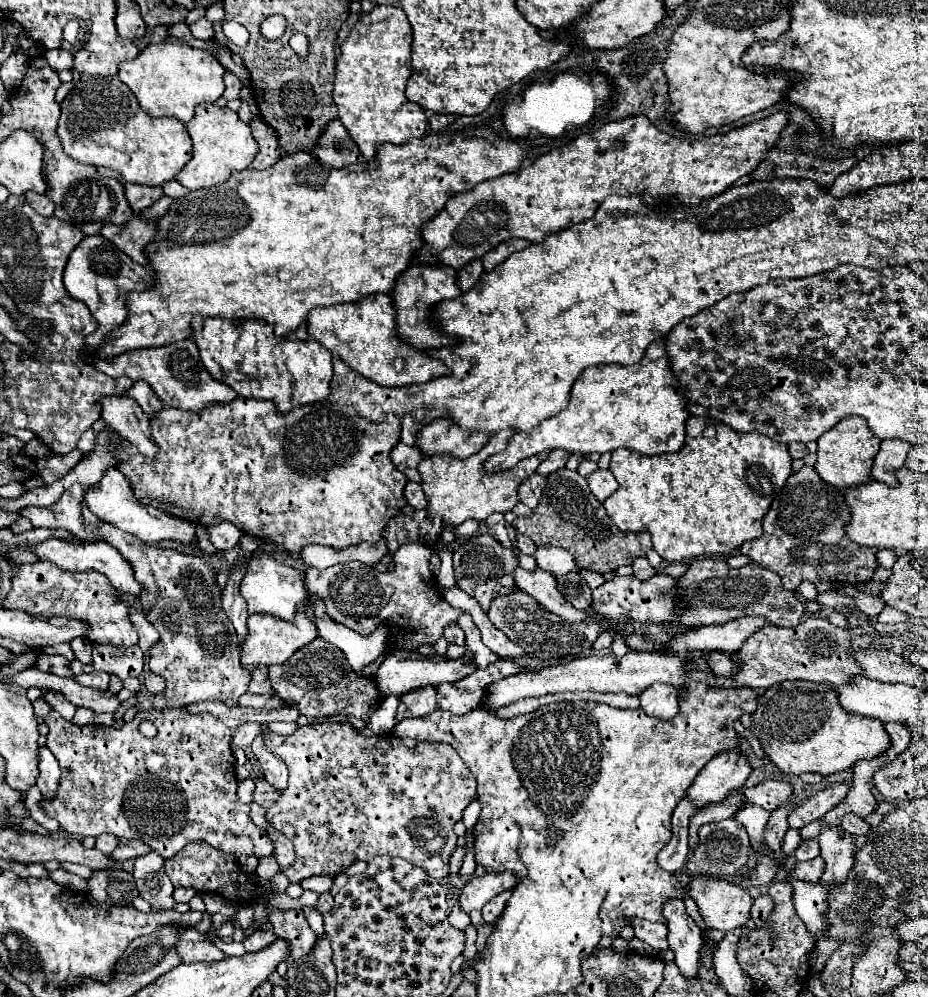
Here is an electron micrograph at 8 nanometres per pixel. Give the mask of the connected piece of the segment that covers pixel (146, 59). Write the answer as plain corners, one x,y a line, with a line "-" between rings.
159,42
147,46
137,58
121,64
119,80
131,88
145,114
155,118
173,116
189,122
197,104
213,104
223,94
223,72
225,68
207,50
191,48
185,42

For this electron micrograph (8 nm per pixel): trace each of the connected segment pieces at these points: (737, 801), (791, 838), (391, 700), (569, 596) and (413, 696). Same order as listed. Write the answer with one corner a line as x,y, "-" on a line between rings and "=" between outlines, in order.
735,792
735,794
729,794
721,804
713,804
713,808
705,808
705,812
697,812
689,824
689,850
693,852
697,848
697,830
703,824
733,818
745,806
745,802
747,802
745,794
=
787,830
785,838
783,838
783,842
781,842
781,848
783,848
783,852
785,852
787,856
791,856
791,854
797,850
799,842
801,842
799,830
=
387,696
387,698
381,702
381,706
373,712
373,716
369,718
367,728
369,728
373,734
387,734
387,732
391,732
391,728
395,726
397,704
399,704
399,698
=
571,572
569,576
561,576
561,580
557,580
557,588
563,598
571,602
577,610
585,610
591,606
591,588
579,574
=
419,688
417,692
409,692
409,696
403,696
401,702
407,706
411,716
427,716
433,710
437,710
437,690
435,688

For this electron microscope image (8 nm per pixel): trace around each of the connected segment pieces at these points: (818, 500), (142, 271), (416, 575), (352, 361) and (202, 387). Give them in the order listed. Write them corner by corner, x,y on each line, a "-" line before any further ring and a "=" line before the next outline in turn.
803,466
799,472
793,472
785,484
785,488
781,490
781,494
773,500
769,512
763,518
763,536
757,540
749,540
745,542
739,550
741,554
749,556
753,562
761,564
763,568
769,568
773,572
777,572
783,580
783,586
787,590
797,590
797,586
803,580
809,580
813,584
819,582
829,582
829,584
861,584
861,582
869,582
873,578
877,564
877,548
867,548
861,544
851,542
849,538
845,538
845,526
851,520
851,512
849,506
845,502
845,492
831,486
829,492
829,484
825,484
821,480
821,476
815,472
815,468
811,466
=
85,236
85,240
71,252
69,262
65,266
65,274
63,274
63,282
67,292
75,298
81,300
89,306
93,318
97,320
99,328
99,336
97,332
93,334
95,340
103,338
107,332
111,332
113,328
117,328
117,324
121,324
121,320
125,320
125,296
131,290
147,290
153,286
153,278
151,272
129,260
129,256
125,256
121,250
113,248
113,244
109,244
109,240
105,240
103,236
=
405,544
394,553
394,570
379,574
373,566
361,562
337,564
327,570
309,568
305,574
305,586
317,594
325,606
327,616
357,634
371,634
377,626
387,624
391,630
389,650
417,652
421,644
435,644
443,636
443,628
455,624
463,610
449,606
443,594
435,588
435,578
425,582
425,576
433,576
429,570
431,550
423,544
=
369,294
357,302
313,308
309,312
307,330
309,336
321,342
329,352
339,354
355,372
381,386
423,384
451,374
439,358
431,358
425,350
417,350
399,340
395,308
389,294
=
191,338
177,342
177,348
125,352
111,360
101,360
95,356
93,366
111,378
127,376
131,380
143,380
151,386
151,390
157,394
157,398
165,406
173,406
179,410
191,410
195,414
201,414
211,404
227,404
237,398
237,392
233,388
211,378
211,374
203,366
203,362
199,358
199,350

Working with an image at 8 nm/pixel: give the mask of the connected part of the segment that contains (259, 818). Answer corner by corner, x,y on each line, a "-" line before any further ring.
251,804
251,820
257,824
257,826
261,826
261,828
267,828
269,826
269,822
267,822
267,818
265,818
265,810
259,806
259,804

